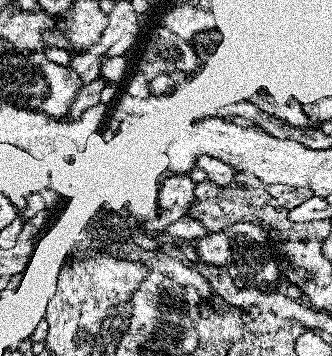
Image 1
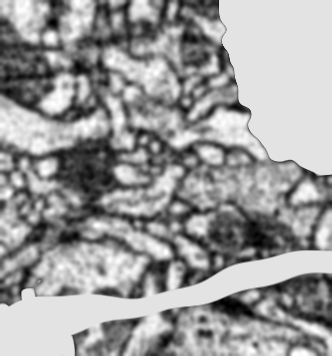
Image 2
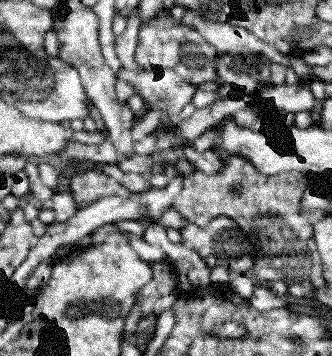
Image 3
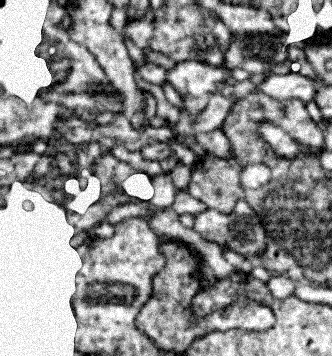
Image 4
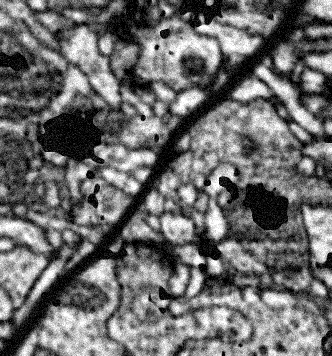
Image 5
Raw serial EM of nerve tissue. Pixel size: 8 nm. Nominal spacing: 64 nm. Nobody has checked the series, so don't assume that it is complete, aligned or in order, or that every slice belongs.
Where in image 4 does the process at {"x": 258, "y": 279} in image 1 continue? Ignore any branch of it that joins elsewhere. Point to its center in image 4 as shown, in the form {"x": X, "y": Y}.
{"x": 242, "y": 232}

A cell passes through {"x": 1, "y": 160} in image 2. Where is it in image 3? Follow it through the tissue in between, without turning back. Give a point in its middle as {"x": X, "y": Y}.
{"x": 6, "y": 165}

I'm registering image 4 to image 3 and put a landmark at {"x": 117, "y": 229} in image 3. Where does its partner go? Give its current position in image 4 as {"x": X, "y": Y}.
{"x": 136, "y": 215}

